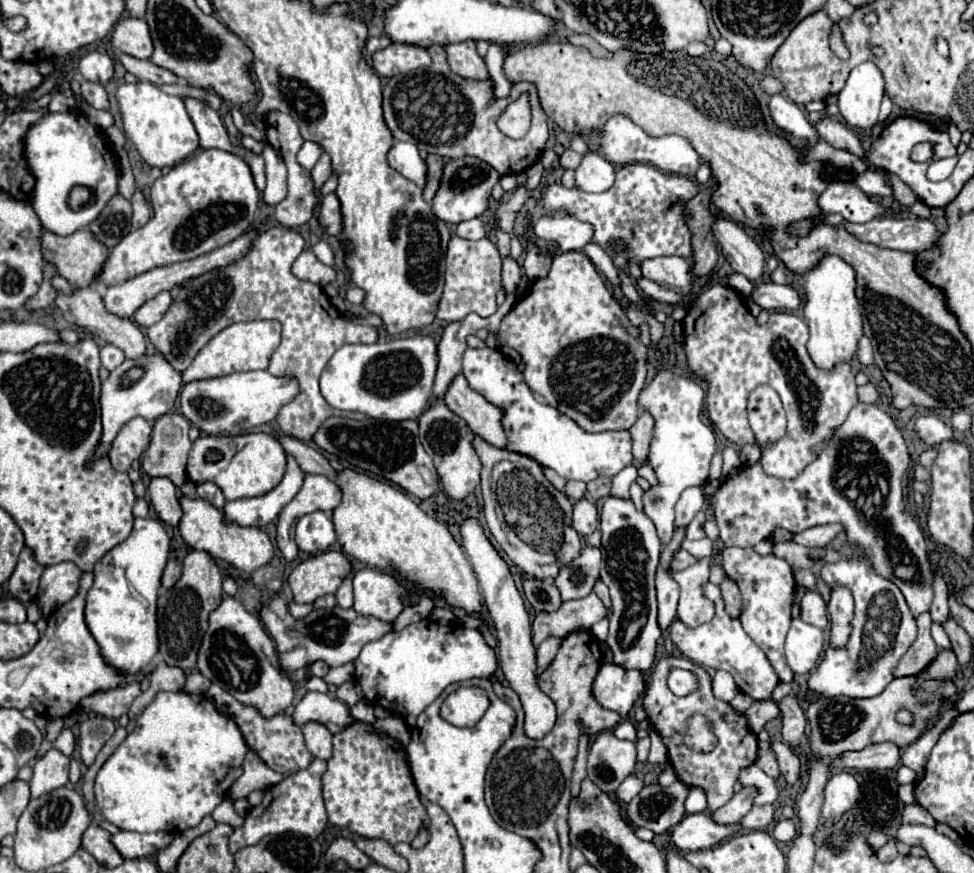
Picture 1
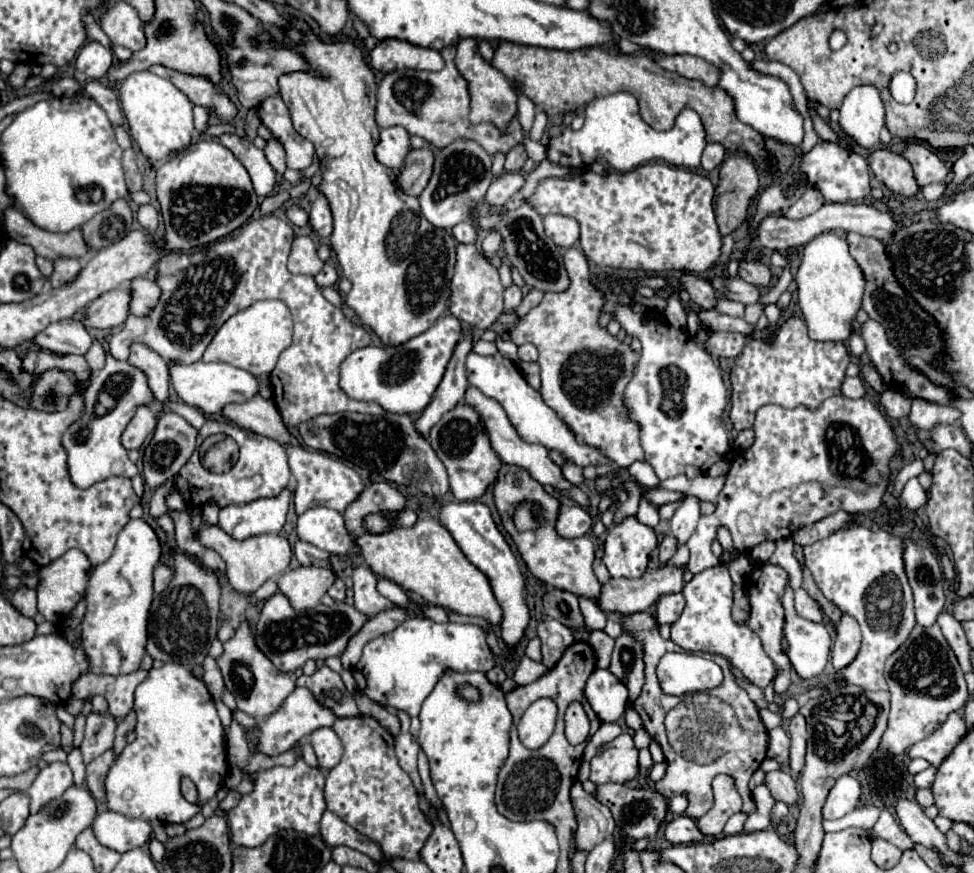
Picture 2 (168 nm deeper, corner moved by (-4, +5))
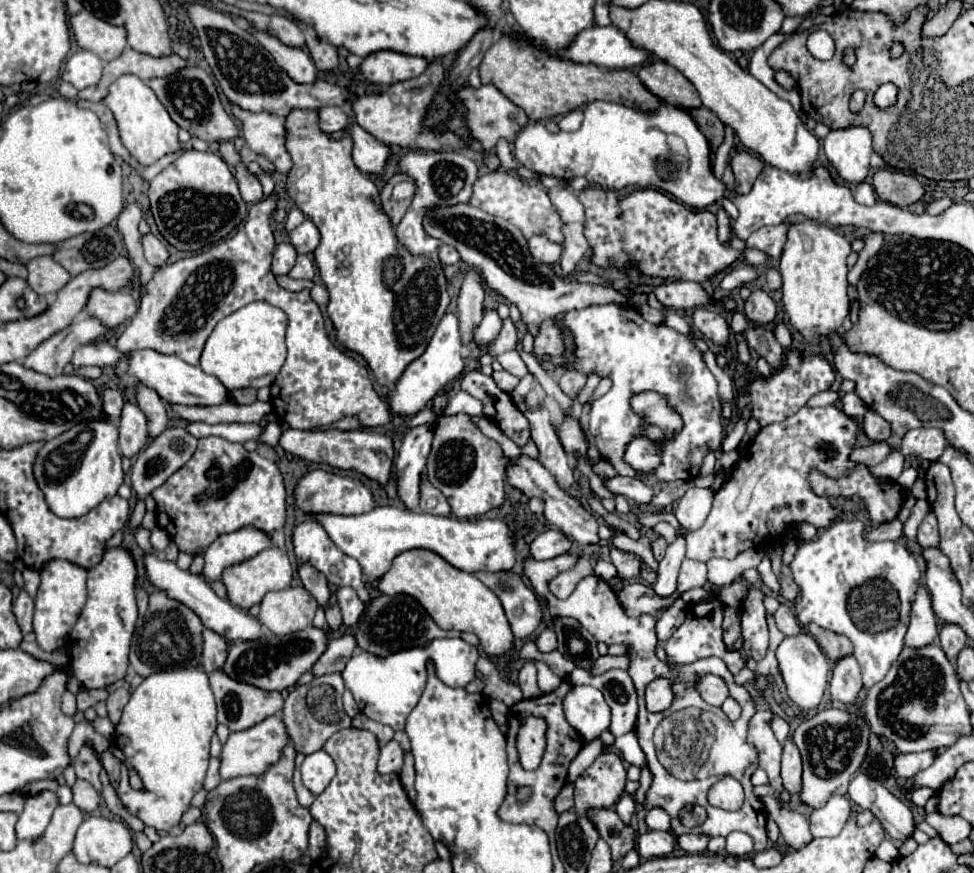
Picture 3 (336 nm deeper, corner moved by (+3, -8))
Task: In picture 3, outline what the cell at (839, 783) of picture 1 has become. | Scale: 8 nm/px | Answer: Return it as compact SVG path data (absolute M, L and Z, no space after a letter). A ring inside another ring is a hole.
M832 795L826 805L810 815L810 831L814 837L836 837L850 817L848 795Z

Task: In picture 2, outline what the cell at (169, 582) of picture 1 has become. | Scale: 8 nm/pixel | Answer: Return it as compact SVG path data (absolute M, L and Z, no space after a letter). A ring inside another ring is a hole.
M159 564L153 570L153 590L155 590L155 594L163 592L167 588L167 584L171 582L171 578L173 578L173 570L169 566L165 566L165 564Z

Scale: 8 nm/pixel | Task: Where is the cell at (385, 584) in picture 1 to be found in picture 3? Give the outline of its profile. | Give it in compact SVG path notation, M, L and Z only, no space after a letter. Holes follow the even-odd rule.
M340 587L338 593L338 603L340 603L340 609L342 609L342 617L344 617L344 625L346 627L352 627L358 623L358 619L362 617L366 605L360 601L358 593L352 589L352 587Z

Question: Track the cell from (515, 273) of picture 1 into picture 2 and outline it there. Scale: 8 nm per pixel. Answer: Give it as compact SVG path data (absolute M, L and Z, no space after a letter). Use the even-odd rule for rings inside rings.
M511 286L505 290L505 312L515 312L517 306L521 304L523 292L517 286Z

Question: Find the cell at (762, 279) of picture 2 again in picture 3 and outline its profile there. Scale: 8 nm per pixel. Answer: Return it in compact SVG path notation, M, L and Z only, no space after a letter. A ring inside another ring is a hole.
M754 289L750 293L750 297L746 299L746 305L744 305L744 313L750 321L754 323L760 323L760 325L766 325L770 321L774 321L774 315L776 315L776 303L772 301L772 297L762 291L762 289Z

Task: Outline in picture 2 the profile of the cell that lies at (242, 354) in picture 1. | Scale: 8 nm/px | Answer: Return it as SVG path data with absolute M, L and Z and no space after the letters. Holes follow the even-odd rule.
M257 300L233 314L215 334L211 344L207 346L203 360L205 362L227 362L241 370L251 372L253 376L271 374L277 364L279 354L291 344L293 338L293 320L287 304L281 300Z

